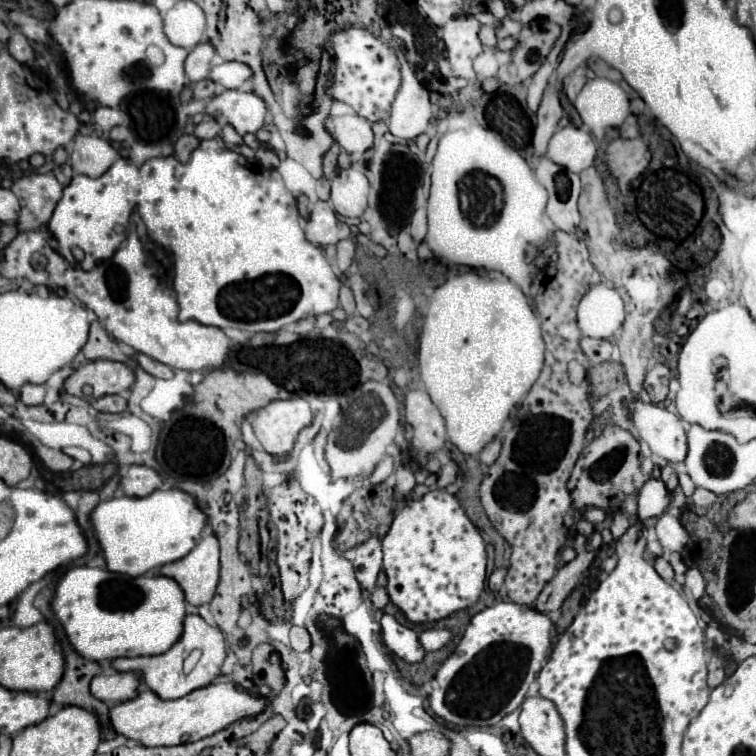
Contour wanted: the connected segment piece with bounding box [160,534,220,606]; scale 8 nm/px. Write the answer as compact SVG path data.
M210 534L204 536L184 558L162 566L160 574L180 584L186 602L200 606L210 602L214 596L220 572L218 556L220 556L218 540L214 534Z

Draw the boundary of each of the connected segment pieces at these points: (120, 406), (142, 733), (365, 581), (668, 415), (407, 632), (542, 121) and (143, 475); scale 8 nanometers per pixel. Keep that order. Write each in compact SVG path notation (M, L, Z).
M102 396L92 402L92 408L98 412L124 412L126 410L126 400L122 396Z
M232 682L210 684L176 700L162 700L152 690L140 690L132 700L110 708L110 724L116 734L138 740L146 746L178 746L212 736L240 718L256 716L264 708L264 698L250 696Z
M370 536L364 544L352 550L352 566L360 586L364 590L372 590L376 586L378 572L382 570L382 548L378 536Z
M636 398L626 400L626 408L632 424L658 460L664 460L666 464L684 462L688 452L686 430L674 412Z
M384 614L380 620L382 626L382 638L384 644L388 646L390 652L394 652L398 658L406 660L406 662L418 662L425 656L425 651L418 640L418 636L414 636L414 630L398 624L392 616Z
M546 90L546 94L542 98L542 104L540 104L538 112L536 112L536 116L538 116L538 126L534 130L532 144L534 144L536 158L540 158L540 156L546 154L548 140L554 136L554 132L558 130L558 122L564 116L564 110L562 110L560 100L554 94L554 90Z
M130 466L120 480L120 488L126 496L144 498L162 486L162 478L148 466Z

